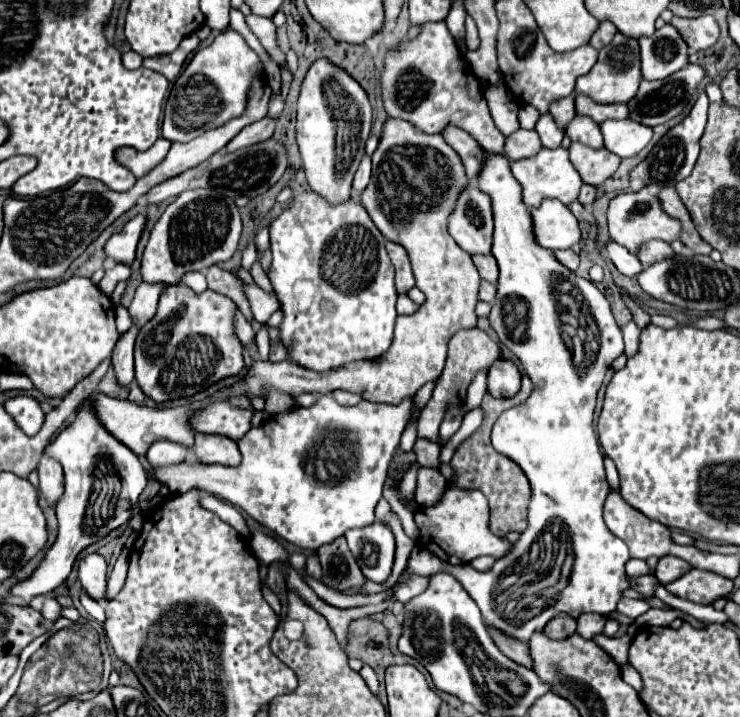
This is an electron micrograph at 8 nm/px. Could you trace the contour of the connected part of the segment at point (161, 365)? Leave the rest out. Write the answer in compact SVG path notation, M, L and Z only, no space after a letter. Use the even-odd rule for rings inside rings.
M185 284L167 286L159 296L157 314L139 330L135 342L135 378L139 388L159 404L173 398L193 396L195 392L215 384L217 380L237 374L243 368L243 344L233 330L235 314L237 304L229 296L219 294L211 288L201 294L195 294Z

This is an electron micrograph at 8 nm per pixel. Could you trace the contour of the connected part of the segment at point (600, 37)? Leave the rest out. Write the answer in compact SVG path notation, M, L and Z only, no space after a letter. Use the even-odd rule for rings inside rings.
M601 22L599 24L599 28L597 28L597 32L593 34L593 38L589 40L589 44L593 46L593 48L603 48L603 46L607 46L611 40L613 40L613 36L617 34L617 28L615 28L615 24L611 24L611 22Z

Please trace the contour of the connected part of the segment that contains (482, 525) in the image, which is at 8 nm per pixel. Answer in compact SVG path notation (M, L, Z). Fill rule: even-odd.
M449 486L435 506L419 508L419 512L415 512L415 522L421 532L419 548L433 552L449 564L467 564L483 554L503 558L513 548L513 542L497 538L493 532L489 532L489 506L485 496L477 490L461 490Z

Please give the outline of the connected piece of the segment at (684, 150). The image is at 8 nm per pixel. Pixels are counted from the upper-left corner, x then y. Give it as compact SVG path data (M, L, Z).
M703 92L699 96L699 100L695 102L693 110L689 112L689 116L681 124L671 128L659 140L659 144L653 148L653 152L631 172L631 178L641 178L645 184L659 184L659 186L667 186L667 184L675 184L679 180L685 180L685 176L691 174L691 170L699 158L699 140L701 140L703 130L705 130L707 108L709 108L709 100Z

